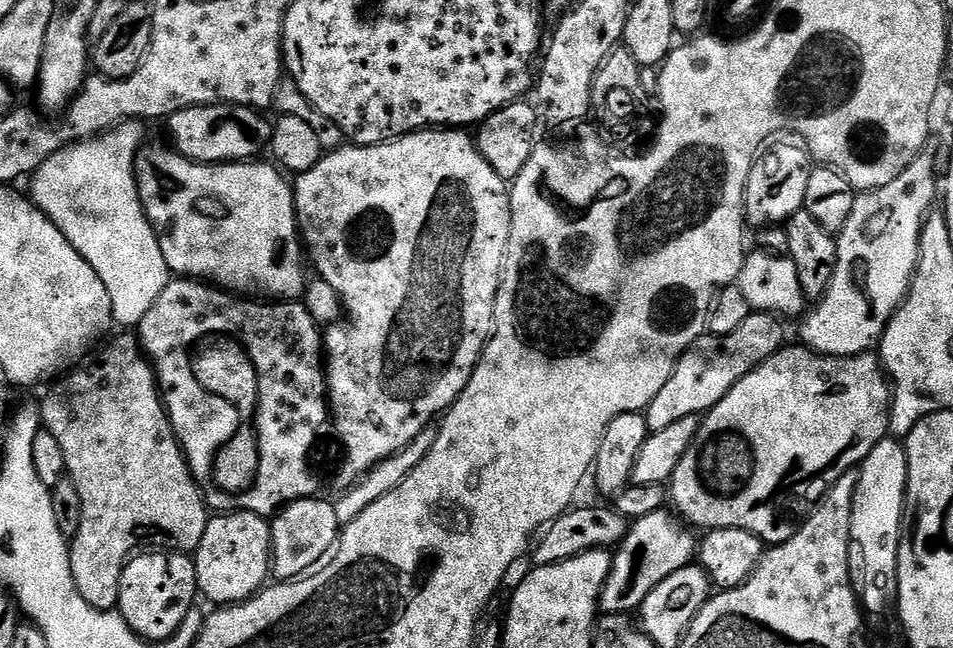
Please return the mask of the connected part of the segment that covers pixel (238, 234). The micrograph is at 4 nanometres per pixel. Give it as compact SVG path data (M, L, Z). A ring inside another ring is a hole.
M168 146L148 147L141 147L136 153L136 185L146 218L152 223L162 246L162 258L166 258L169 273L180 278L211 282L241 298L296 302L303 297L306 256L296 226L293 185L283 180L279 167L271 163L256 164L260 162L202 164L188 160Z

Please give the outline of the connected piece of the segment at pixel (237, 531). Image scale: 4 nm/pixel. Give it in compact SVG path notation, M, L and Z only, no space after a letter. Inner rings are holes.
M226 512L209 519L206 534L195 550L196 586L201 597L213 600L216 606L243 604L269 583L272 563L272 530L269 521L253 512Z

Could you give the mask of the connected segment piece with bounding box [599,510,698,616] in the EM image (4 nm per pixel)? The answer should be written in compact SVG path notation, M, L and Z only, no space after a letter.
M661 510L654 514L646 514L646 518L631 521L624 539L612 552L610 574L602 586L600 595L601 613L609 616L619 612L635 613L640 603L650 594L650 590L654 590L654 586L670 578L670 574L689 567L697 559L698 540L697 537L692 537L693 529L685 526L671 511L669 512Z

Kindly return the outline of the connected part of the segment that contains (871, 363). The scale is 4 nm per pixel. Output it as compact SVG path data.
M785 346L770 358L766 358L766 362L762 362L753 372L746 374L746 378L742 378L742 382L738 382L738 386L734 386L730 394L726 394L726 398L722 398L722 402L713 406L699 421L699 428L692 445L683 454L670 479L671 503L672 500L676 503L675 511L689 525L697 529L700 527L700 530L713 528L750 530L750 534L754 534L768 546L786 542L812 515L816 505L828 495L834 482L838 482L838 478L842 478L842 474L846 474L851 468L859 468L866 454L870 454L870 450L874 450L874 446L878 446L878 442L889 435L888 414L892 407L892 390L879 355L867 351L861 352L859 356L821 356L807 346L799 347Z

